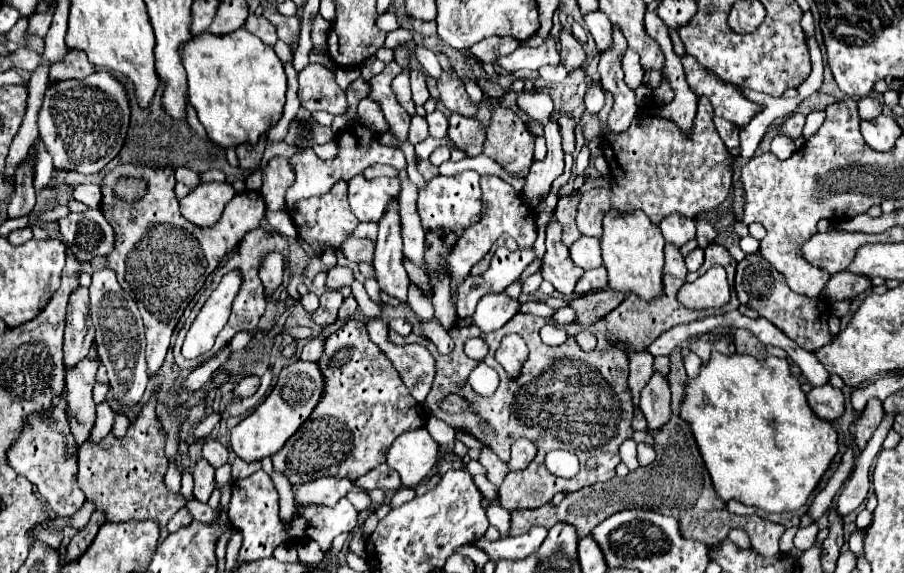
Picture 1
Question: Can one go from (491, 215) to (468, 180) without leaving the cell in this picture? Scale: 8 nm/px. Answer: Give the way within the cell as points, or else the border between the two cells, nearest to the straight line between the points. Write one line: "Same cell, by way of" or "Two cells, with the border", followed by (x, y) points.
Two cells, with the border (450, 251), (458, 241), (458, 238), (468, 228), (471, 228), (471, 225), (476, 225), (480, 221), (482, 215), (482, 191), (479, 179), (481, 177)

